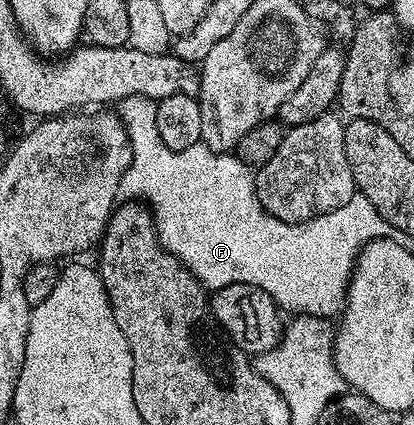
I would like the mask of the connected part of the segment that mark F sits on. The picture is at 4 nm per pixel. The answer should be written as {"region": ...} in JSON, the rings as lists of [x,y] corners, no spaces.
{"region":[[[137,94],[117,103],[118,119],[126,125],[132,156],[118,189],[126,200],[142,200],[154,216],[158,242],[174,254],[195,274],[207,291],[228,284],[252,284],[270,291],[274,303],[291,315],[311,314],[333,319],[341,315],[346,304],[346,290],[358,253],[374,238],[383,237],[388,227],[364,195],[355,192],[352,200],[336,212],[316,216],[300,224],[276,220],[264,209],[254,189],[255,171],[244,165],[233,153],[210,150],[204,144],[170,150],[163,144],[154,123],[151,99]]]}

